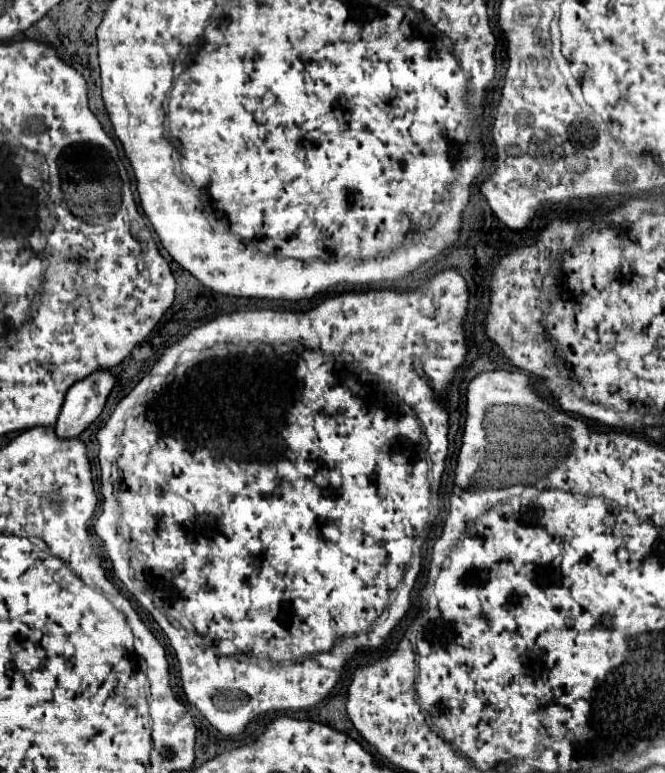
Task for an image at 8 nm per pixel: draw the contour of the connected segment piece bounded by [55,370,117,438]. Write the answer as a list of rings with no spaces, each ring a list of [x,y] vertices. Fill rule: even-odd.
[[[97,370],[89,378],[73,384],[65,396],[55,430],[61,438],[79,436],[103,410],[107,396],[117,384],[111,370]]]

